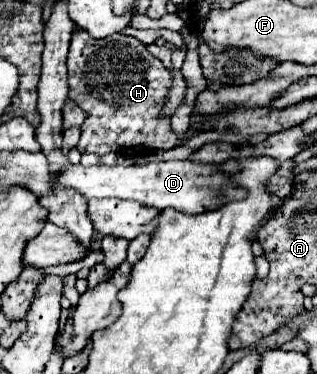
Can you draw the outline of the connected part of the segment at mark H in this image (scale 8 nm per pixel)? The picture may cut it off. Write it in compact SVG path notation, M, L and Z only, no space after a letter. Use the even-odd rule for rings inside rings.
M78 28L72 34L68 52L68 82L70 100L86 112L80 128L82 136L76 146L82 154L94 152L104 156L118 152L124 156L144 156L160 148L174 148L186 140L178 140L170 128L170 120L160 118L172 76L162 62L148 52L146 44L134 36L96 40Z

